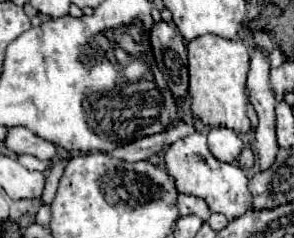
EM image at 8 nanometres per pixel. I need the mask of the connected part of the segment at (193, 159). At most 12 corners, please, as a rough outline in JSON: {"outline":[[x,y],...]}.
{"outline":[[207,138],[173,142],[165,166],[179,194],[227,220],[251,204],[249,178],[219,162]]}

